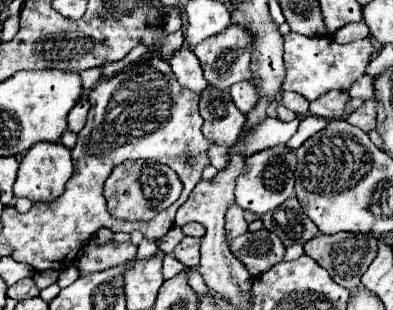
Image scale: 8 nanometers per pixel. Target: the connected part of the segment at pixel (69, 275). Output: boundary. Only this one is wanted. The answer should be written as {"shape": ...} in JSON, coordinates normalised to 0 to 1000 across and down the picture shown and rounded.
{"shape":[[[188,855],[176,858],[165,874],[155,877],[145,916],[155,929],[181,919],[201,894],[201,877]]]}

